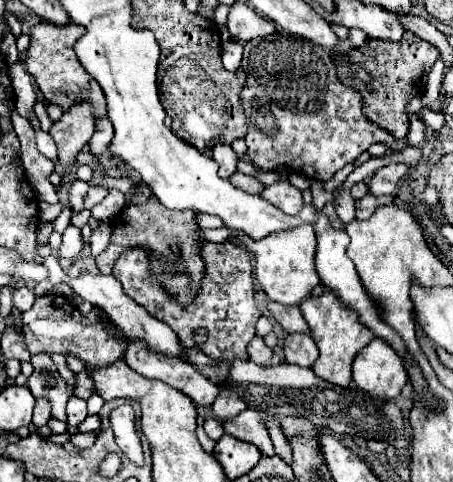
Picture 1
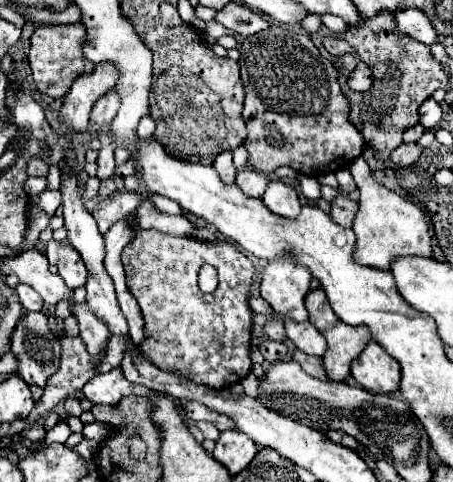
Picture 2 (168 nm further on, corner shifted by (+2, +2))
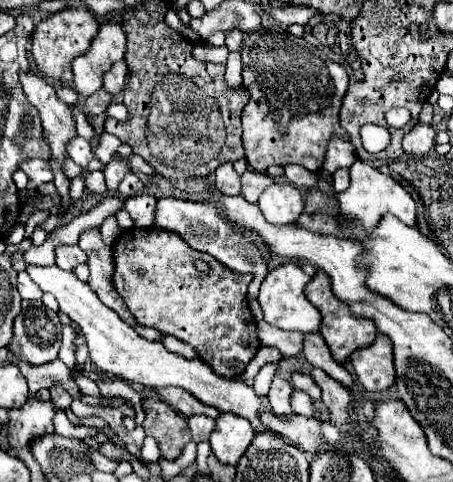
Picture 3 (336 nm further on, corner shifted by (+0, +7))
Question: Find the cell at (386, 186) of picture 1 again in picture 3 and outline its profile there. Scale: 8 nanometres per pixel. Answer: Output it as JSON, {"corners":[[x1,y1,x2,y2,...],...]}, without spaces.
{"corners":[[417,123,405,137,403,137,403,151,409,155,425,155,435,143,435,131,431,125]]}

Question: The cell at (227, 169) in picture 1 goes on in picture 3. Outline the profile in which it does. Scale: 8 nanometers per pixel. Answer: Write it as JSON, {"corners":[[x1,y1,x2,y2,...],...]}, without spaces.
{"corners":[[227,161,223,165,219,165,219,169,215,169,213,173,217,187,225,193,225,195,239,195,241,193,241,181,237,171,233,169,233,163]]}

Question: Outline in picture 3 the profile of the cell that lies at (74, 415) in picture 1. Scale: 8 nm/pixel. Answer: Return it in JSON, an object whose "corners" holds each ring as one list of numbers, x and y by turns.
{"corners":[[53,387,51,389,51,401,59,409,69,409,71,403,73,403,73,397,63,387]]}

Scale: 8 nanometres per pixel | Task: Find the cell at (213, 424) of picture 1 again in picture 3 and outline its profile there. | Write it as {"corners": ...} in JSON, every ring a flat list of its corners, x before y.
{"corners":[[193,415,189,419,189,429,193,433,193,441,199,443,199,441,207,441,209,439,209,433,215,429,215,421,205,417,205,415]]}

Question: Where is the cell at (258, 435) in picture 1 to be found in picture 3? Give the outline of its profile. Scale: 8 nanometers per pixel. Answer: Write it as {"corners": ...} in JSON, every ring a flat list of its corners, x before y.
{"corners":[[165,387,165,389,155,389,157,397,165,403,169,403,177,413,181,413,183,417,193,417,193,415,205,415,211,419,217,419,221,413,215,407,209,407,201,401,197,401,191,393,187,393,185,389,179,387]]}

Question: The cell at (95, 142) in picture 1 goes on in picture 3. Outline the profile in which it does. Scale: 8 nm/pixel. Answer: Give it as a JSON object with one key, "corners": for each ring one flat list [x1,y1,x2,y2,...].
{"corners":[[119,61,113,65,111,71,105,73,103,89,115,97,125,89,125,79,127,79,127,65,125,65,125,61]]}

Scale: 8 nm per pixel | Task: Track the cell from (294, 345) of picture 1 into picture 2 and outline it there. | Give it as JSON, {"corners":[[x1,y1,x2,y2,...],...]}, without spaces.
{"corners":[[297,350,297,352,293,354,293,360,297,360,297,362,301,364,301,368,303,368,307,374,311,374,313,378,319,378,319,380,323,380,323,382,331,382,329,376,327,376,327,372,325,372,325,368,321,366,321,362,317,362,317,358,309,358,309,354]]}

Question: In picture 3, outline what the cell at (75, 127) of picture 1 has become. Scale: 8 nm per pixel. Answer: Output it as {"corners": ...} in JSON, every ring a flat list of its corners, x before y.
{"corners":[[103,23,91,49,73,61,73,83,81,97,97,93,103,85,103,75,113,63,123,61,125,55,125,33,117,23]]}

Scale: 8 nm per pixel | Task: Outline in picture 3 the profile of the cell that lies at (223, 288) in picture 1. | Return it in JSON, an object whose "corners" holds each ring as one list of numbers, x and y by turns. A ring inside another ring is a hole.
{"corners":[[159,227,123,231,113,245,113,261,113,285,137,323,189,343,219,377,235,379,243,375,259,349,257,325,247,301,251,275,231,273,209,253,191,249,177,233],[197,259,211,265,209,275,197,273,193,265]]}

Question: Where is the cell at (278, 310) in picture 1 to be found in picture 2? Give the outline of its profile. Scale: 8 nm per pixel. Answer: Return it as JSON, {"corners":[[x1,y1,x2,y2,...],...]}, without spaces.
{"corners":[[285,322,285,330,289,340,305,354,321,358,327,350,325,338,319,334,317,328,313,328,309,322]]}

